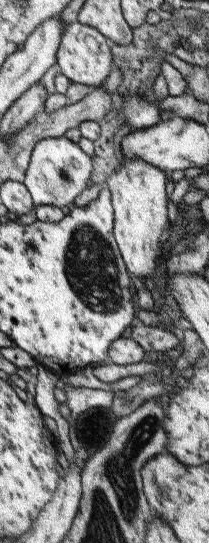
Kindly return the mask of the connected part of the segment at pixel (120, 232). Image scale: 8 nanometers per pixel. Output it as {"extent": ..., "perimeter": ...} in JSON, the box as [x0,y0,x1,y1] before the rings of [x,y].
{"extent":[107,158,168,278],"perimeter":[[[125,158],[120,169],[107,178],[108,190],[113,196],[115,208],[115,235],[118,245],[132,274],[140,278],[152,276],[158,266],[160,238],[168,224],[168,198],[166,198],[166,174],[139,158]]]}

